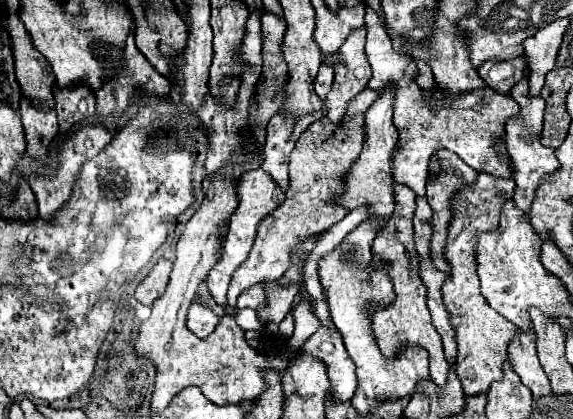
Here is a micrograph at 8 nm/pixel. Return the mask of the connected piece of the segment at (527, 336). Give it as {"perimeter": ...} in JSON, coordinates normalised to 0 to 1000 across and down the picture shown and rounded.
{"perimeter":[[[901,785],[901,804],[887,823],[887,852],[894,852],[894,876],[914,909],[914,919],[928,933],[932,952],[946,943],[960,943],[956,900],[935,852],[935,795],[932,785],[914,790]]]}

